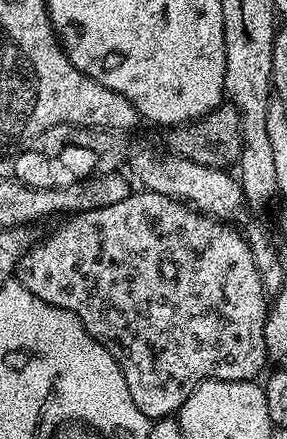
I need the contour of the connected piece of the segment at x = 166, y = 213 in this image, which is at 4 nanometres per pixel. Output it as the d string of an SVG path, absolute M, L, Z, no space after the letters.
M144 189L134 190L123 201L115 201L115 205L92 207L90 211L74 214L58 231L53 231L45 240L34 242L29 250L17 262L16 282L22 283L35 297L55 305L59 309L67 309L81 319L81 324L103 346L109 350L111 357L119 365L123 377L127 381L127 389L131 389L131 397L135 405L151 421L176 416L181 406L191 397L191 393L203 381L208 379L248 379L258 378L257 374L265 367L267 352L265 349L265 316L267 314L267 292L259 269L253 260L253 251L244 234L236 231L236 226L225 221L218 221L189 206L188 202L172 199L163 193L155 193Z

